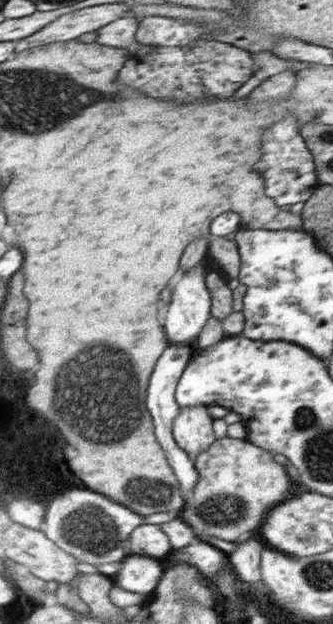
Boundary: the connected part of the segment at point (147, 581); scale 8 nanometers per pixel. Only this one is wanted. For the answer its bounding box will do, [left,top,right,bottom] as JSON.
[112,554,165,596]

